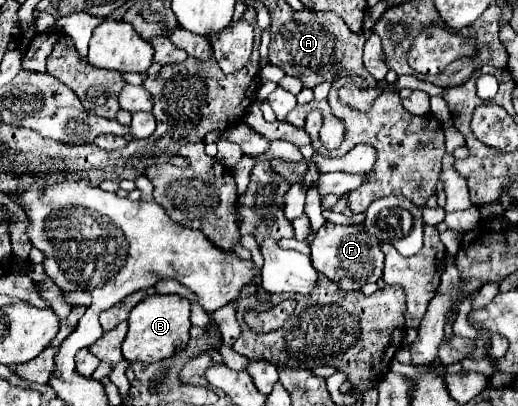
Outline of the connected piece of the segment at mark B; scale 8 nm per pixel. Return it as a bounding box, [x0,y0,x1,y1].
[122,294,190,362]

